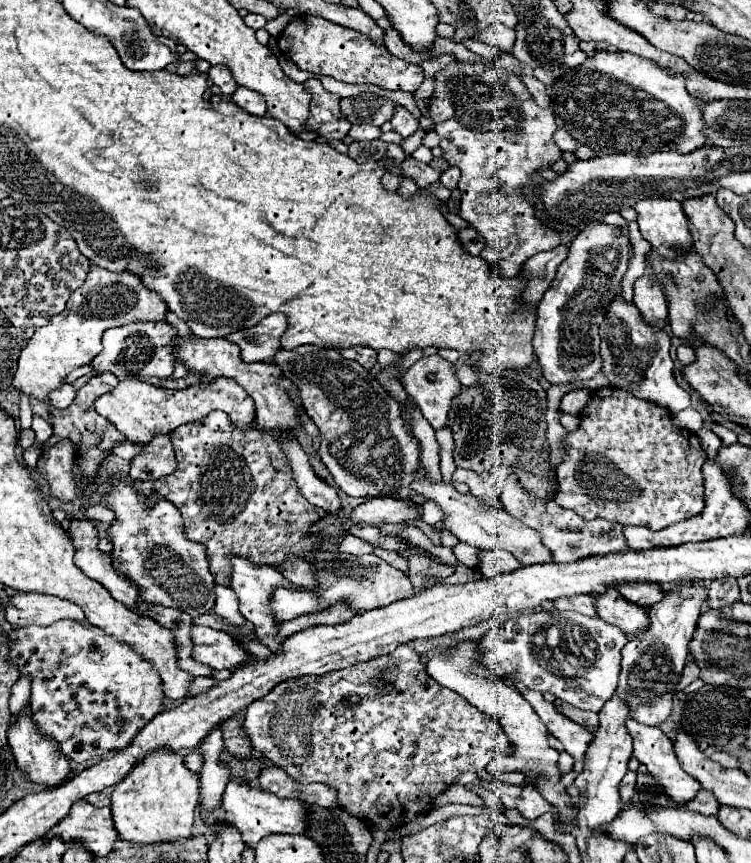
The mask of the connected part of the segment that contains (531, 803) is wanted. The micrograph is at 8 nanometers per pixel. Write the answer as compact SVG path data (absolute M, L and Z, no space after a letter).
M525 785L525 791L521 793L523 803L517 805L517 809L529 819L535 821L537 817L541 817L543 813L555 813L555 807L551 803L545 803L543 795L533 787L533 785Z

